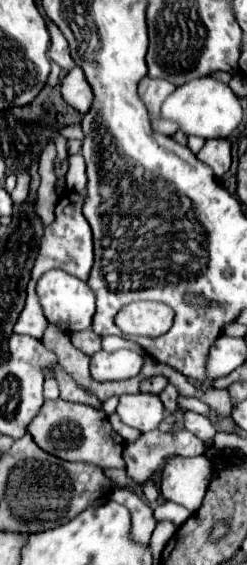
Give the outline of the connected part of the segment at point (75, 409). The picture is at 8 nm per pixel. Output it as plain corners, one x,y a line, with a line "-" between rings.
61,398
45,400
39,414
31,420
27,432
33,436
35,444
41,450
45,450
61,460
87,462
87,464
95,464
103,470
125,468
125,462
123,462
125,440
119,434
115,434
115,430
111,428
107,414
103,410
95,410
87,404
65,402

